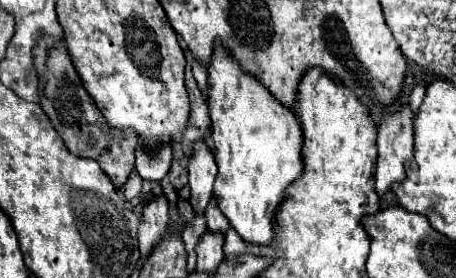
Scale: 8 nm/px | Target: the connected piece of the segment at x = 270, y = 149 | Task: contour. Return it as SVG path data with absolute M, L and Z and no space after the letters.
M217 43L211 63L209 63L209 113L213 121L213 145L215 145L215 161L219 167L215 179L215 199L219 201L221 213L229 219L231 227L239 233L239 237L247 243L271 245L275 241L275 215L277 207L283 203L285 189L303 175L303 135L297 117L285 109L253 75L241 71L237 61L229 57L223 47Z

